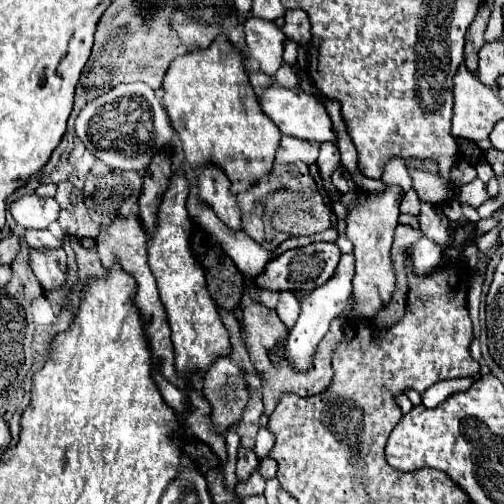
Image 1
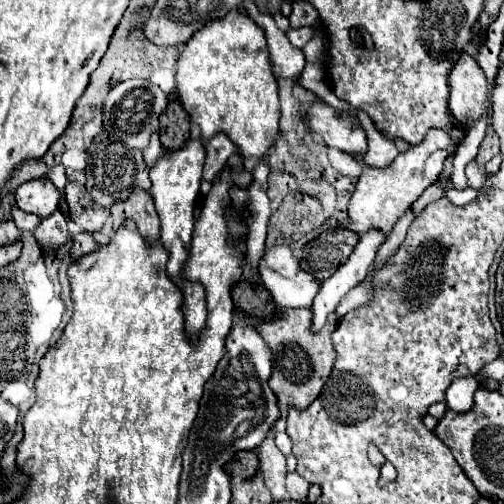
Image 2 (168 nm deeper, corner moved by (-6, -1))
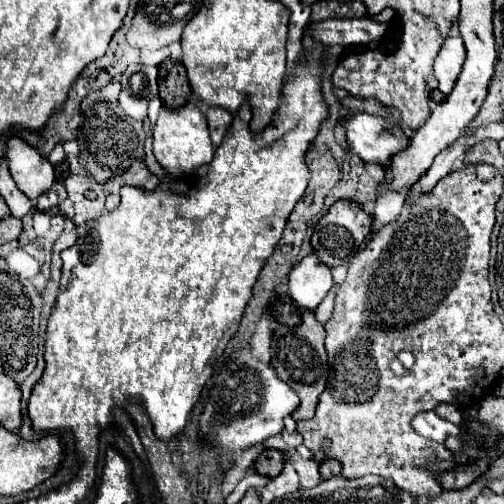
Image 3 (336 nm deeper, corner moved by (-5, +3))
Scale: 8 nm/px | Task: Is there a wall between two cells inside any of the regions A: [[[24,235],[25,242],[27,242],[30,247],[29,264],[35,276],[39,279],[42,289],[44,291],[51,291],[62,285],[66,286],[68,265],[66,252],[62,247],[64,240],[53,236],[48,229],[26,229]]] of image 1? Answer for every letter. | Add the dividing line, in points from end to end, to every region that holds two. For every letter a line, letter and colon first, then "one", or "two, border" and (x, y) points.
A: two, border (61, 247), (57, 246), (53, 249), (44, 250), (30, 248)

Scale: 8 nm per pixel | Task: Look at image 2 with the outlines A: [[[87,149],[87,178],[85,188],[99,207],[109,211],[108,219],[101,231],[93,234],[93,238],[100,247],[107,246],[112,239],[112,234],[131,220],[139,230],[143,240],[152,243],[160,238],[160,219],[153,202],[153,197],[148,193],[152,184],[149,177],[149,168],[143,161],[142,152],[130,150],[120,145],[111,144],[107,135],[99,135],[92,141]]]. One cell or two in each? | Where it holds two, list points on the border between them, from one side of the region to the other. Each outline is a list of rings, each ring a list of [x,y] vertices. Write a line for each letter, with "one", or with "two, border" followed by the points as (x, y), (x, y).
A: two, border (147, 192), (140, 187), (136, 187), (125, 199), (115, 202), (109, 210)

